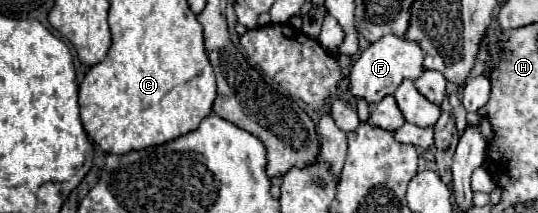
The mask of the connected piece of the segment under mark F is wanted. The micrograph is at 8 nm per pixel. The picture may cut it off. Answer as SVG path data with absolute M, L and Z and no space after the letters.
M384 36L378 42L368 44L360 52L360 58L354 62L354 66L350 70L348 92L354 98L364 98L368 104L376 104L384 96L394 94L394 90L402 84L402 80L420 78L424 72L422 62L424 62L424 54L416 42L408 42L398 36Z

